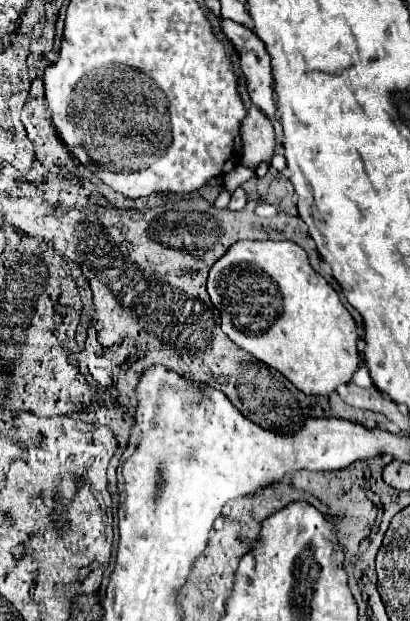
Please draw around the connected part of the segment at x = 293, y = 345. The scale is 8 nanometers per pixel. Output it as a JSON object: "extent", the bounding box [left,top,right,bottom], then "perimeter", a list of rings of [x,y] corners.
{"extent":[208,240,358,394],"perimeter":[[[240,240],[236,244],[232,244],[226,254],[222,256],[222,260],[218,260],[212,268],[210,268],[210,274],[208,274],[208,294],[210,294],[210,300],[214,304],[214,308],[220,312],[220,318],[222,318],[222,330],[224,334],[236,342],[240,348],[244,348],[246,352],[250,352],[252,356],[256,356],[258,360],[262,360],[264,364],[272,366],[274,370],[278,370],[280,374],[284,374],[300,392],[304,394],[330,394],[334,392],[340,384],[348,384],[354,370],[358,368],[358,348],[356,348],[356,342],[358,342],[358,332],[356,332],[356,322],[354,318],[350,316],[350,312],[346,310],[346,306],[342,304],[340,296],[336,294],[336,290],[320,276],[316,274],[310,264],[308,264],[308,256],[306,252],[294,244],[294,242],[288,242],[288,240]]]}

